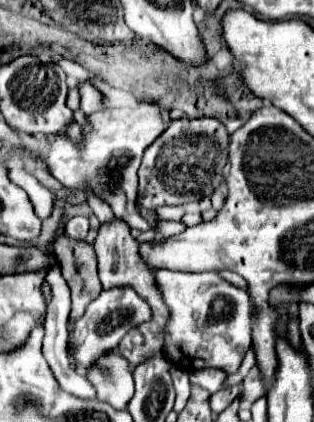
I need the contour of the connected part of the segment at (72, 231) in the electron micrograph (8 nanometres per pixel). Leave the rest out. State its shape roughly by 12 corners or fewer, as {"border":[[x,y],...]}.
{"border":[[74,216],[65,225],[70,240],[84,240],[90,230],[86,216]]}

